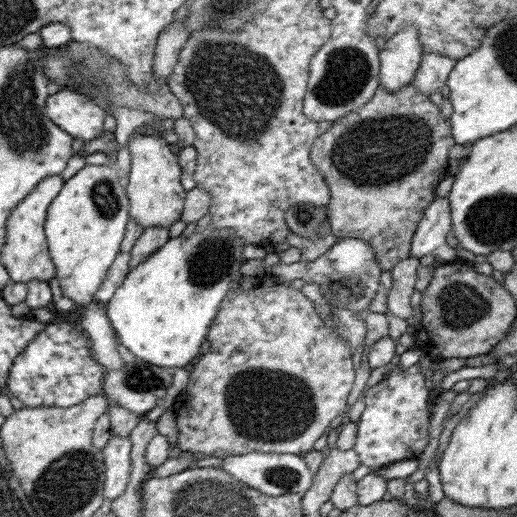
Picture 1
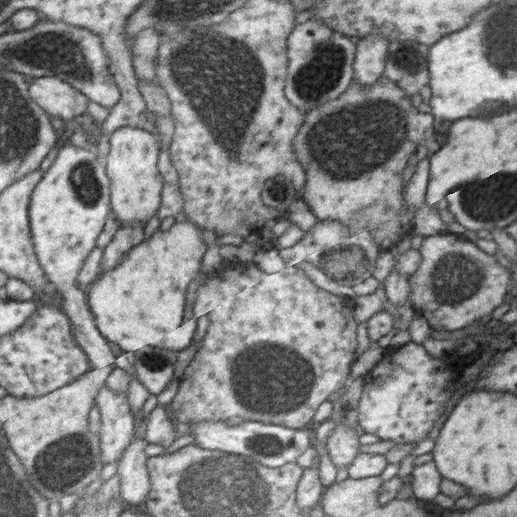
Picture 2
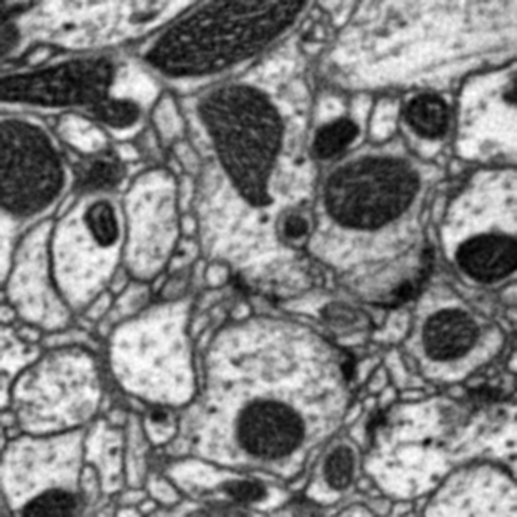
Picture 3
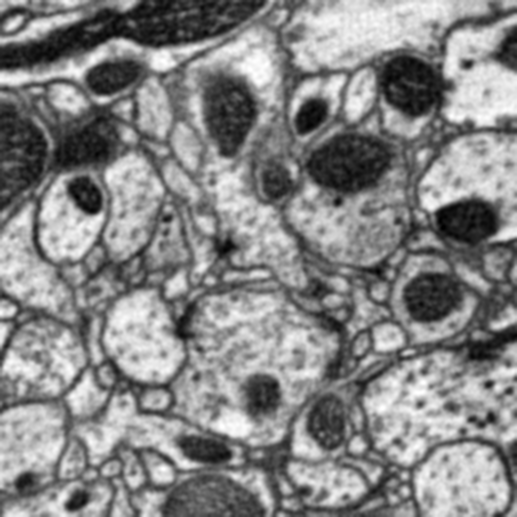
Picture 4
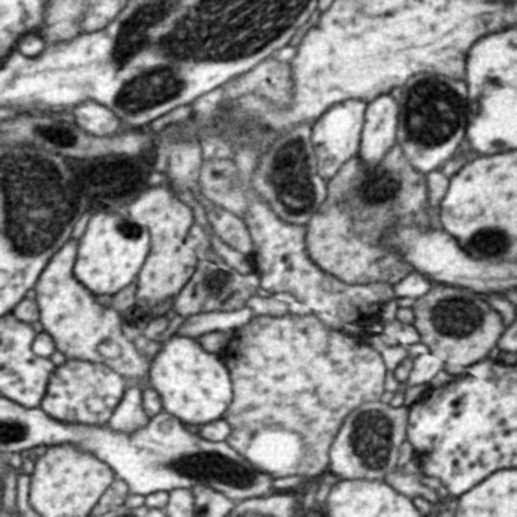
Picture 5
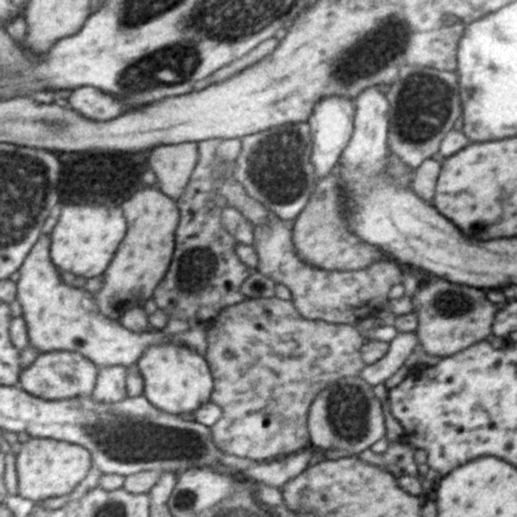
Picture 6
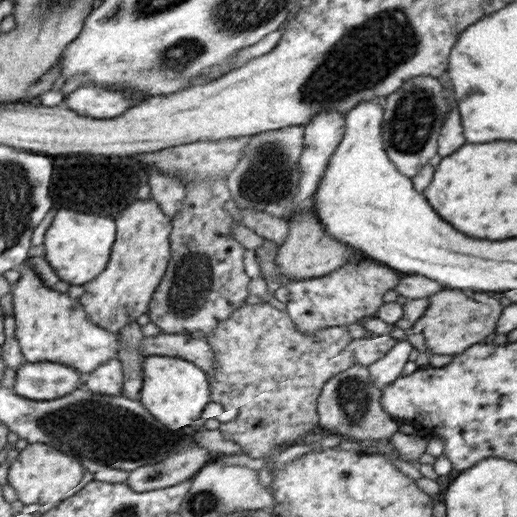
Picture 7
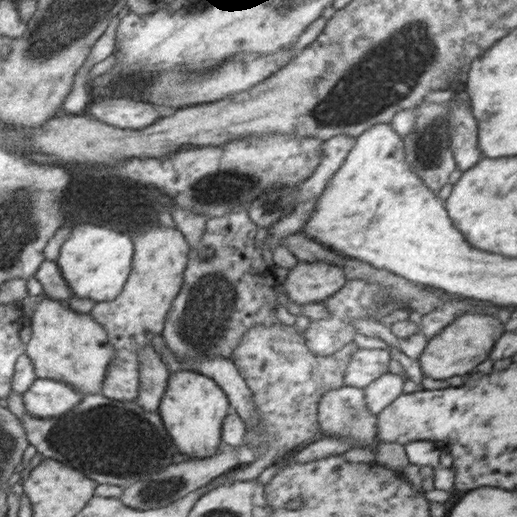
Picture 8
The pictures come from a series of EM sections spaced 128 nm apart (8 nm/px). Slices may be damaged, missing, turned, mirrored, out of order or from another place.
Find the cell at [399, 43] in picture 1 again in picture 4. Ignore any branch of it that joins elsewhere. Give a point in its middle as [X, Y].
[361, 97]

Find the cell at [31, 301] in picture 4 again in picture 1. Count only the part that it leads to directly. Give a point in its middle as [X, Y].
[27, 259]

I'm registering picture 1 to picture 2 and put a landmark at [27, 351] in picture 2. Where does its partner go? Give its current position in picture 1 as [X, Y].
[48, 366]

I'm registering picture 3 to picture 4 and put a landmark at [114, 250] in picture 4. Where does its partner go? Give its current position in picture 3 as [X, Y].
[132, 282]

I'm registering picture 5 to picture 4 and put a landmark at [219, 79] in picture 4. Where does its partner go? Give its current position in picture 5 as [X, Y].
[241, 103]

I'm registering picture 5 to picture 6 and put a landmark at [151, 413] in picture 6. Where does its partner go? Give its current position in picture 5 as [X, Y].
[173, 429]

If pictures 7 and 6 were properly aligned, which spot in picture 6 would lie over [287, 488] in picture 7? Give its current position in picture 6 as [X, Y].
[280, 491]

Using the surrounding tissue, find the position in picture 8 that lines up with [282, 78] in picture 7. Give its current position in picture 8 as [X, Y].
[299, 92]

